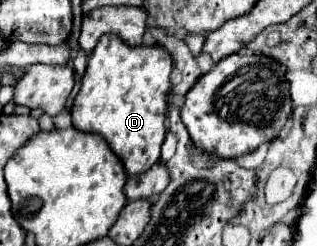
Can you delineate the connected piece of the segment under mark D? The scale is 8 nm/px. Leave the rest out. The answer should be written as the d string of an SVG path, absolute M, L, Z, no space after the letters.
M103 35L99 39L97 47L93 49L93 53L89 55L87 71L81 81L81 91L77 93L77 97L73 101L73 109L71 109L73 125L79 131L89 131L89 133L101 135L109 143L113 153L123 161L129 175L145 173L161 157L161 145L163 145L165 133L167 133L165 117L167 117L167 109L169 109L167 95L171 89L171 81L169 81L171 71L173 71L173 59L169 57L169 53L163 47L159 47L159 45L131 47L125 41L121 41L121 37L117 37L117 35Z

